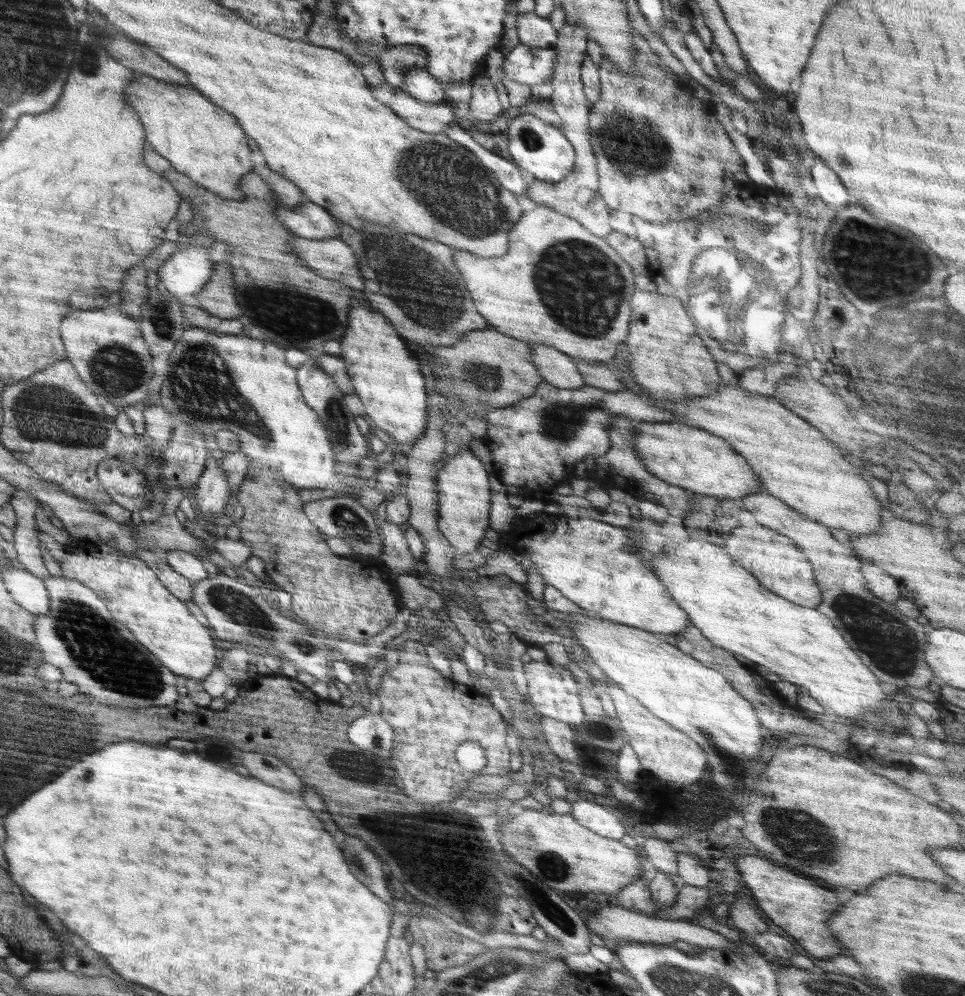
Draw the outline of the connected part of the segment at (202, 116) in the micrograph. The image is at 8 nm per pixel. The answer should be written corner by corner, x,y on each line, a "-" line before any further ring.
143,74
134,78
126,86
125,94
128,107
136,111
136,115
140,115
144,130
147,130
148,144
160,156
170,161
172,169
222,198
243,198
243,192
239,189
240,180
251,172
254,163
250,158
252,154
250,154
246,134
232,114
212,104
192,86
178,86
178,83
166,83

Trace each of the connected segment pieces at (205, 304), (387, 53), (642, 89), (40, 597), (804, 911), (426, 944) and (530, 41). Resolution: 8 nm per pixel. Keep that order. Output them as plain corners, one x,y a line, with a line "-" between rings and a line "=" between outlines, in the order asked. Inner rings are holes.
227,261
214,265
208,282
194,298
200,308
219,319
240,316
240,307
233,291
231,266
=
399,45
378,53
385,82
393,88
404,84
404,72
426,66
426,51
418,46
=
641,53
634,58
634,62
636,62
636,72
634,72
634,74
626,74
626,72
618,70
616,64
612,64
612,61
608,61
606,56
603,56
602,63
599,67
599,80
601,83
599,98
601,100
594,102
594,104
589,104
589,139
592,152
596,157
597,173
599,177
598,192
600,196
606,201
606,204
608,204
610,208
614,208
614,210
626,210
626,212
630,212
630,214
634,214
634,216
640,216
640,218
648,222
659,222
662,224
663,222
670,222
671,220
698,218
699,214
706,214
706,212
710,210
710,218
720,218
720,220
718,220
718,226
722,226
722,224
726,224
726,226
736,226
736,228
742,226
742,232
748,232
748,234
759,230
765,222
750,222
743,219
740,215
724,216
722,213
718,214
718,212
714,212
714,208
723,204
724,194
722,193
722,189
724,188
724,172
731,170
735,173
745,167
745,162
737,151
735,144
715,117
714,104
710,102
709,98
705,98
703,101
703,97
696,96
693,90
689,90
687,87
677,87
676,84
674,84
674,80
666,78
666,74
664,74
658,66
654,66
646,55
=
18,564
11,565
10,569
4,569
1,573
2,582
6,582
4,586
8,588
8,592
18,604
22,604
35,616
48,612
50,600
48,600
48,592
42,584
42,579
36,578
34,574
30,574
=
742,855
735,860
735,866
741,874
741,884
752,891
752,896
756,898
761,910
764,910
766,916
776,926
795,938
806,952
820,959
831,959
833,956
842,955
842,944
836,942
829,928
824,926
824,920
830,918
830,914
840,906
838,898
832,892
784,868
778,868
774,866
774,862
758,856
=
413,916
407,927
414,940
424,948
427,966
431,971
438,972
466,964
475,956
490,950
481,943
450,931
440,921
429,916
=
531,11
523,13
516,23
520,43
540,49
555,47
557,32
549,19

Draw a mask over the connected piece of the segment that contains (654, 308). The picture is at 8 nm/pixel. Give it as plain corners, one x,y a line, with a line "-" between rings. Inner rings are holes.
636,290
629,307
629,333
621,347
629,354
627,365
633,374
630,380
640,384
642,392
677,401
682,397
709,395
722,388
724,381
717,373
716,362
696,334
694,321
679,298

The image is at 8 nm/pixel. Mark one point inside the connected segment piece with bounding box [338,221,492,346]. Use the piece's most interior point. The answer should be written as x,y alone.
413,282

